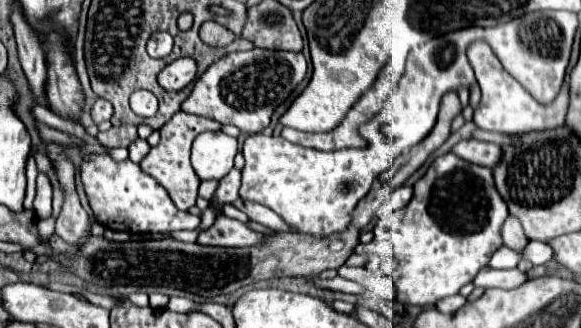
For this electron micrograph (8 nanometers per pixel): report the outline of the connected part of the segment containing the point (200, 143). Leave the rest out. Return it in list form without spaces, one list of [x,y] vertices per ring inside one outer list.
[[[223,131],[199,133],[193,141],[191,163],[199,179],[223,179],[233,169],[233,157],[237,155],[237,139]]]

